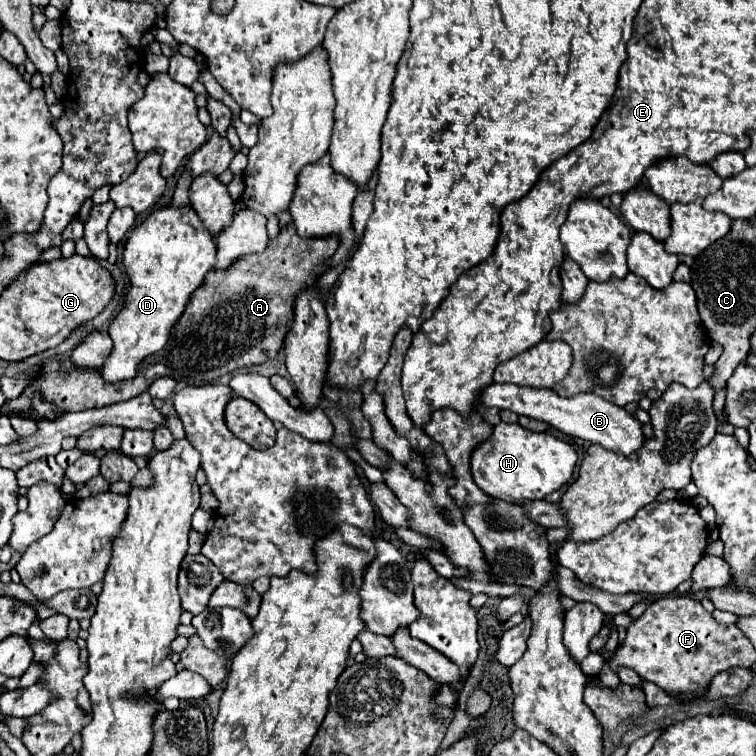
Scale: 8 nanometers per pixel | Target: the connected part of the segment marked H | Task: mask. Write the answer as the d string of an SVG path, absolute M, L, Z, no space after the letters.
M503 421L493 427L493 435L483 445L479 445L471 457L471 473L475 483L485 493L503 501L543 499L549 493L561 489L571 479L575 465L577 453L565 441Z

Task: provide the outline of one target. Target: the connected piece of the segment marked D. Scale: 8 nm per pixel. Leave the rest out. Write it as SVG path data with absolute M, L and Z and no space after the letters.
M191 203L183 207L167 205L161 209L155 209L143 223L139 223L127 237L125 251L123 251L123 265L127 269L127 275L131 279L131 287L125 299L125 309L119 311L119 315L113 319L109 327L109 335L113 339L113 351L107 357L105 365L101 367L105 381L123 381L123 379L133 379L137 373L137 365L141 363L143 357L157 353L159 349L165 347L169 339L169 331L181 317L191 293L203 283L205 275L215 269L217 261L217 245L215 237L209 229L205 229L203 221L191 207Z

